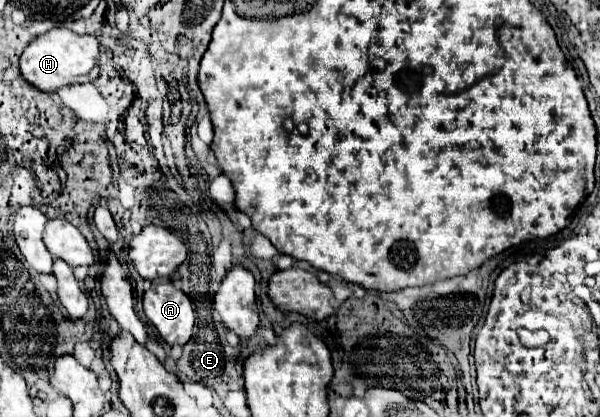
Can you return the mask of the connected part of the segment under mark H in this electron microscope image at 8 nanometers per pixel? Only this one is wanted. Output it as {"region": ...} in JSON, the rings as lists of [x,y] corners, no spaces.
{"region":[[[52,28],[50,32],[34,38],[26,46],[26,50],[20,56],[20,72],[38,90],[52,94],[62,86],[96,82],[100,76],[98,58],[100,42],[96,40],[96,36],[80,36],[68,28]]]}

